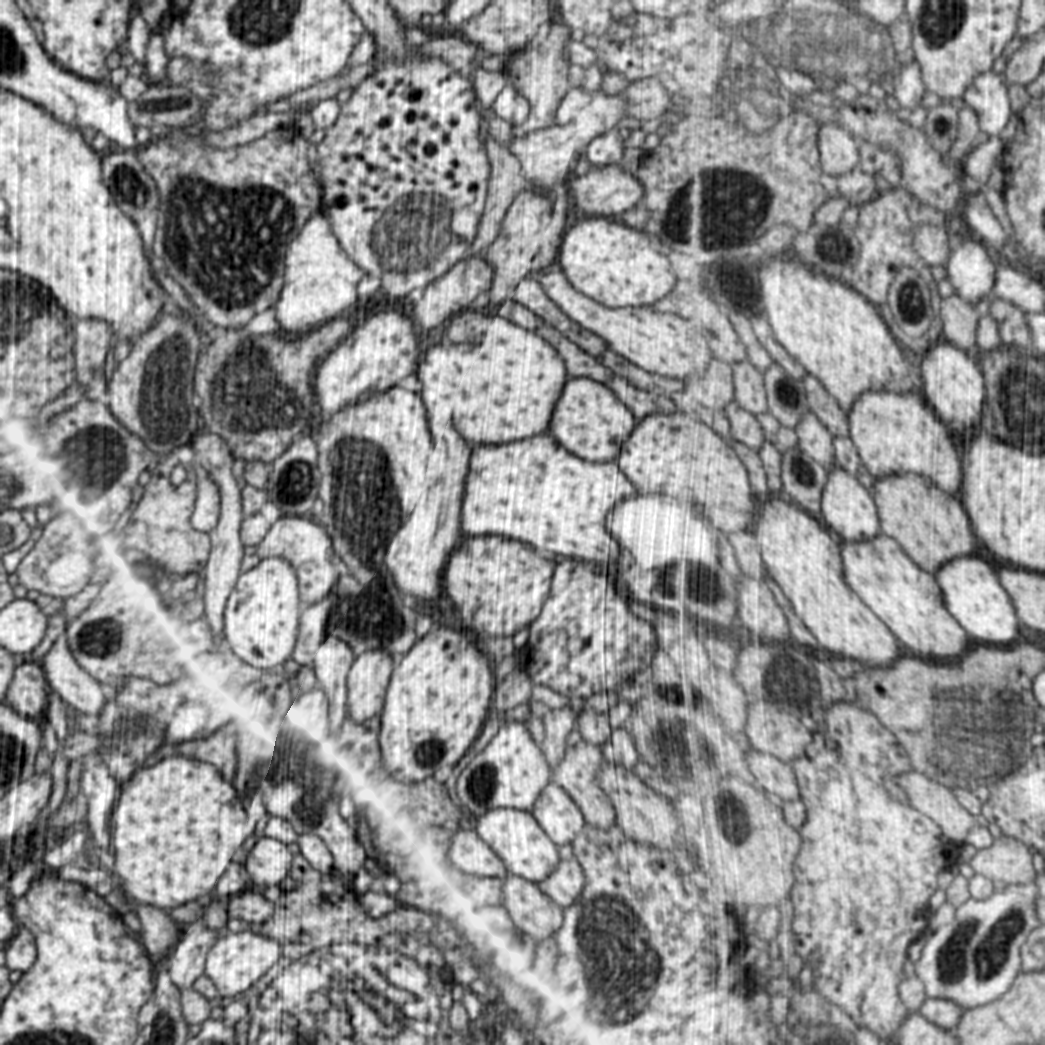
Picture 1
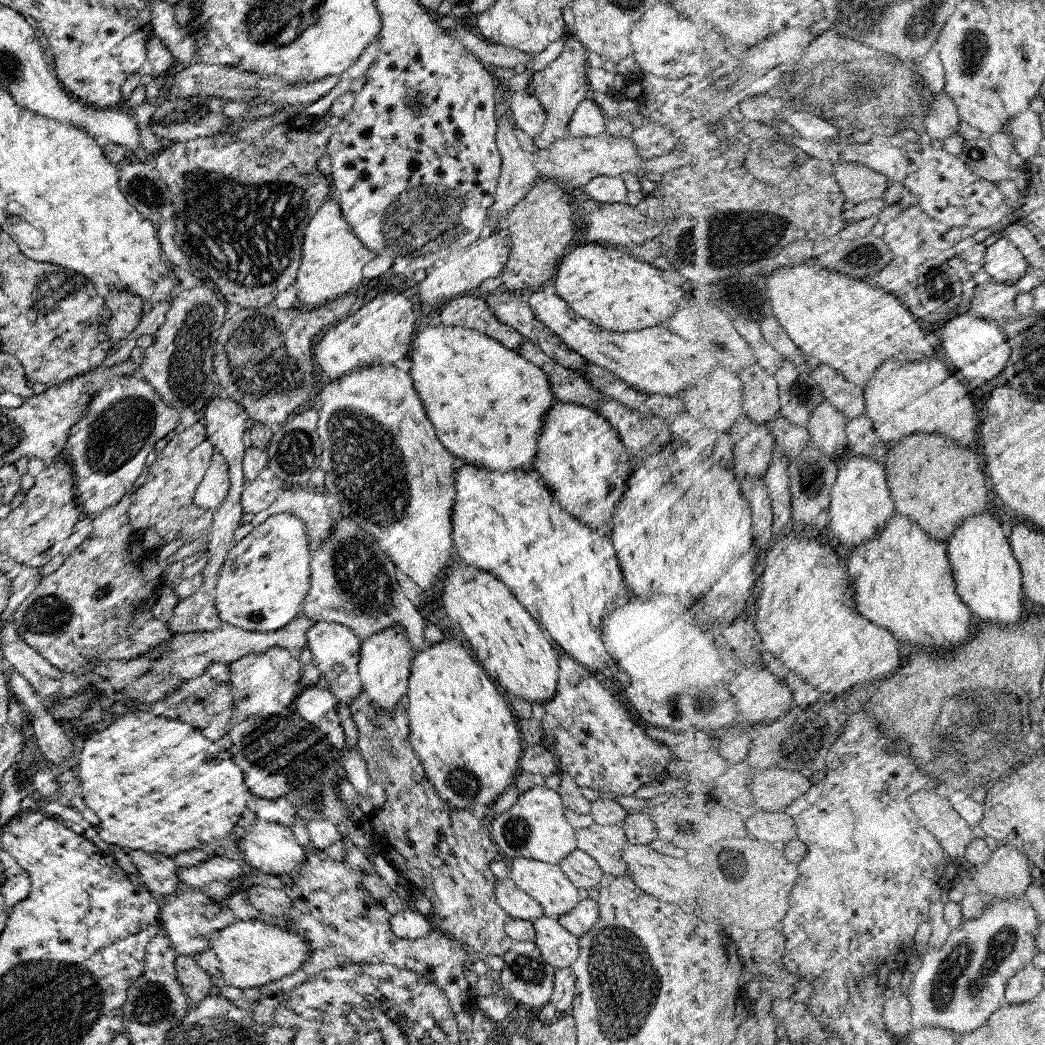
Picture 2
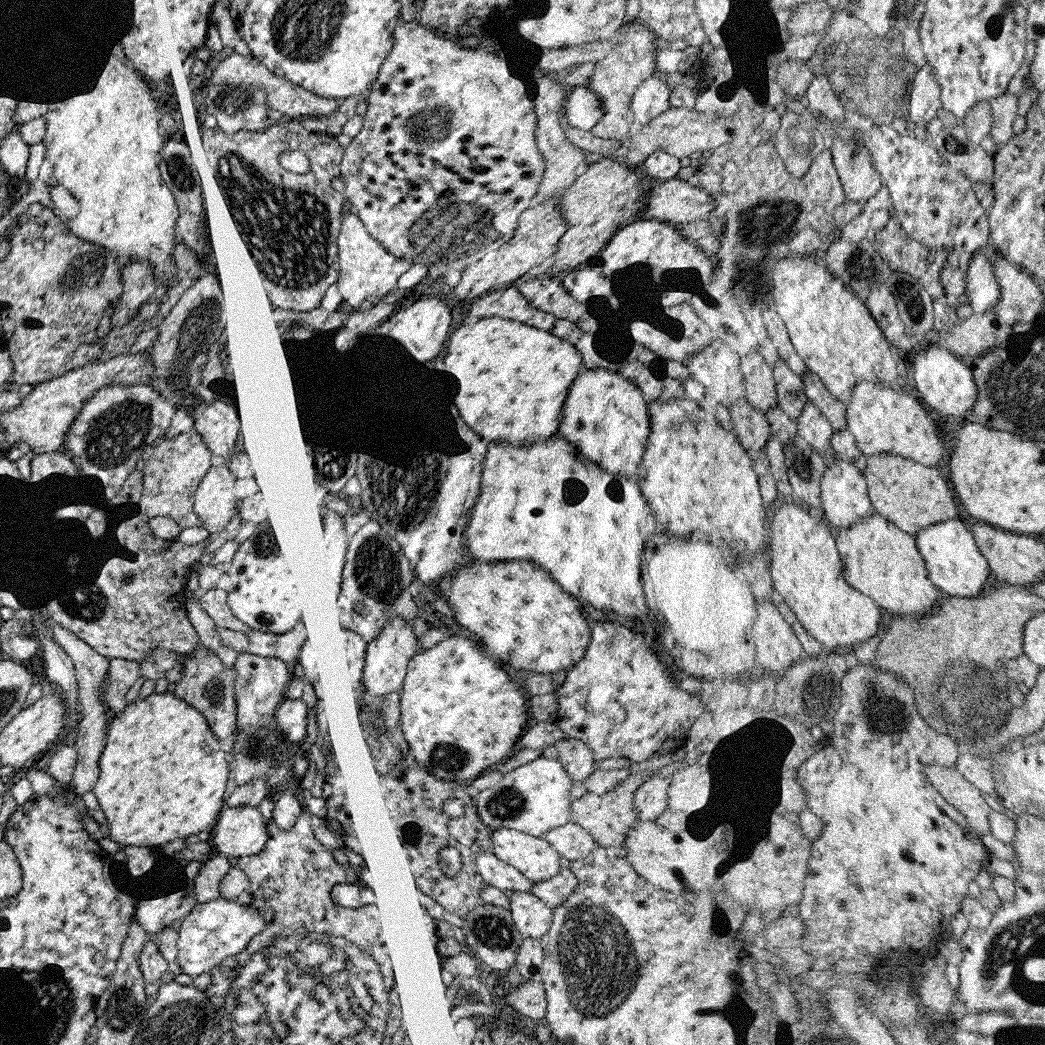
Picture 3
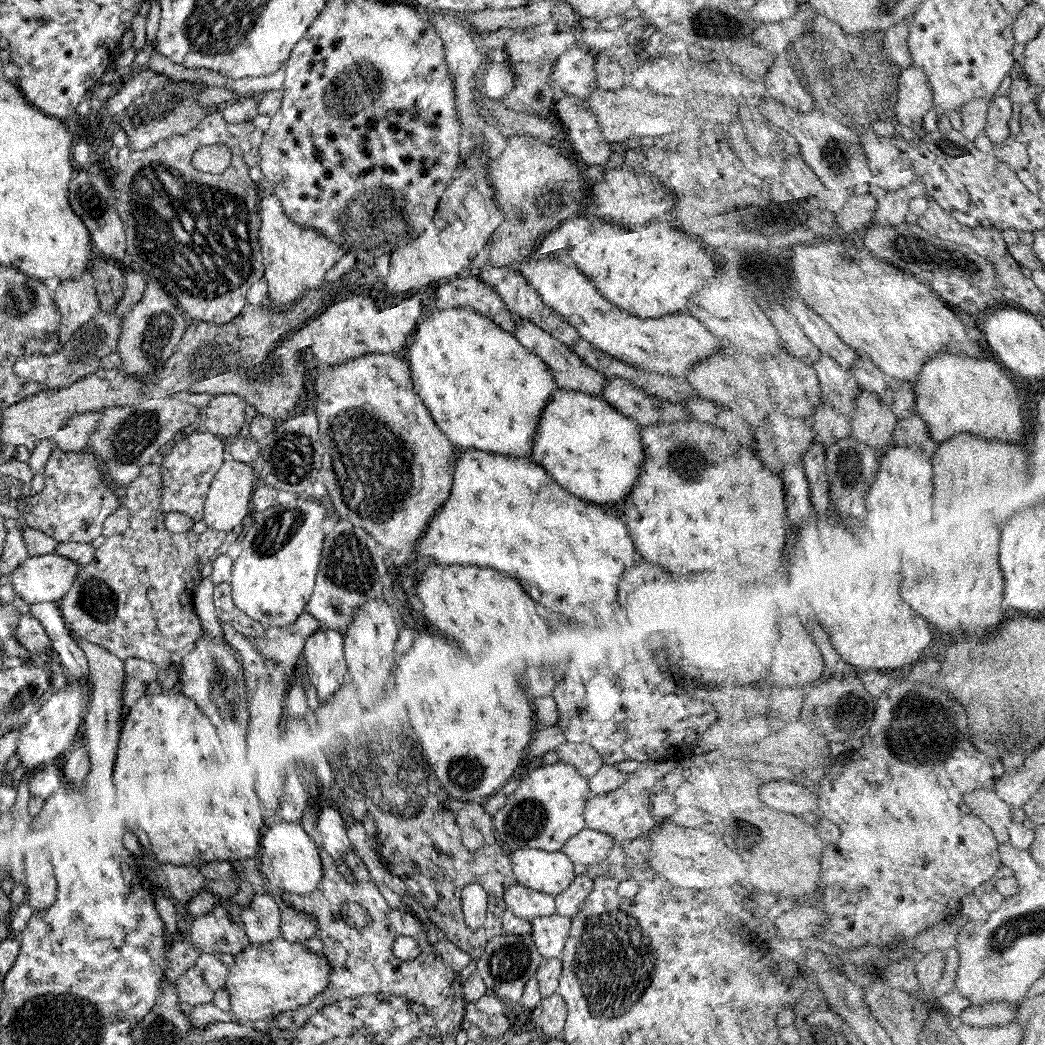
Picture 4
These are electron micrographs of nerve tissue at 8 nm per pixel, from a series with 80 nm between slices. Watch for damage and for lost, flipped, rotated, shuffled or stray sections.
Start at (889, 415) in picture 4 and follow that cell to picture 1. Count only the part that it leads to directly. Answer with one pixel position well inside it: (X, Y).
(816, 440)

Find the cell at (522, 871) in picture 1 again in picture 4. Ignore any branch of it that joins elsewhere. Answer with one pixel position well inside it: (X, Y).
(550, 873)

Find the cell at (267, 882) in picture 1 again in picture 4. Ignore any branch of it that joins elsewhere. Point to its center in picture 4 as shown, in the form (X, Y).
(289, 860)

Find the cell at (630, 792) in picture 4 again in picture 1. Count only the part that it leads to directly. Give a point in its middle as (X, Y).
(576, 774)

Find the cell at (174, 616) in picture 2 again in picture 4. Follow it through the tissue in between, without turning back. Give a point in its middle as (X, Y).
(225, 610)

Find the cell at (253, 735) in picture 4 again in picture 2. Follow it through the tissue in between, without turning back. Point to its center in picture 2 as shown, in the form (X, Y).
(264, 680)

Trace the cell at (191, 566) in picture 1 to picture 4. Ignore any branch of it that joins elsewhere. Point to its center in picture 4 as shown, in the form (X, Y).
(188, 471)

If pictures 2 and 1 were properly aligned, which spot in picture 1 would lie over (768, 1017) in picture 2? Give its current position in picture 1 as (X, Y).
(780, 994)

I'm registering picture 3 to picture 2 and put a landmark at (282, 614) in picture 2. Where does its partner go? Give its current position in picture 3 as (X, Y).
(280, 623)

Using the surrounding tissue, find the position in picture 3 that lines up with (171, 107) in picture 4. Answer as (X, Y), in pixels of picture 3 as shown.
(259, 100)

